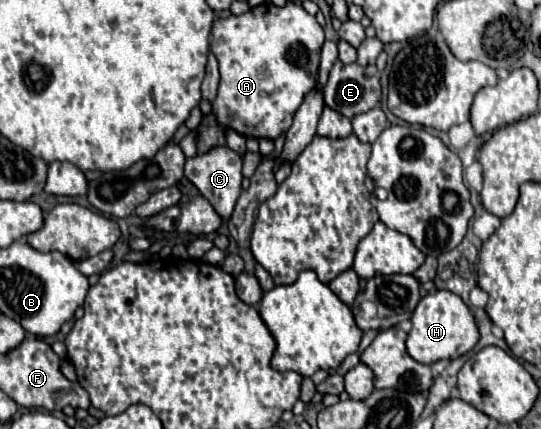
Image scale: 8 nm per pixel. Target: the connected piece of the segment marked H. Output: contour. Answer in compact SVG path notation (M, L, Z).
M437 291L419 301L411 315L411 331L407 337L407 351L419 363L435 363L441 359L457 359L471 351L479 341L479 329L473 313L463 299L451 291Z

